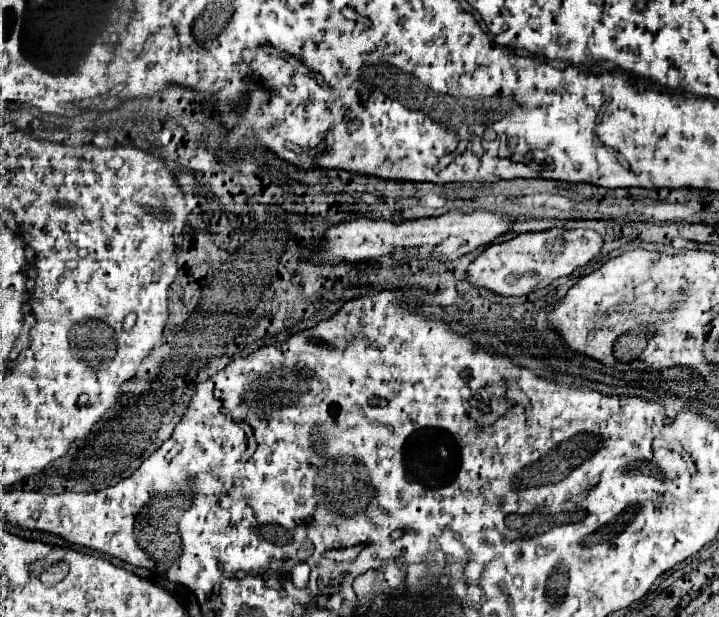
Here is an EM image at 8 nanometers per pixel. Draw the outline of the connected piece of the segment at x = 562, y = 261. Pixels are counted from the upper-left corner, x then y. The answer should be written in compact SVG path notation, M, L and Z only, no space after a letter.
M549 229L539 233L521 233L505 243L489 245L467 269L469 281L487 287L503 297L525 295L547 287L559 277L571 275L577 267L591 261L603 247L603 237L593 229Z

